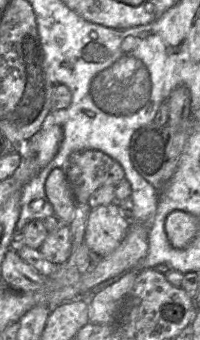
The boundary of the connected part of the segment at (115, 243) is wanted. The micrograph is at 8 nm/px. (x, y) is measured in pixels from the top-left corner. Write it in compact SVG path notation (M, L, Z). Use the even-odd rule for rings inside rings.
M116 203L92 208L86 222L84 243L94 253L105 257L121 244L129 224Z

